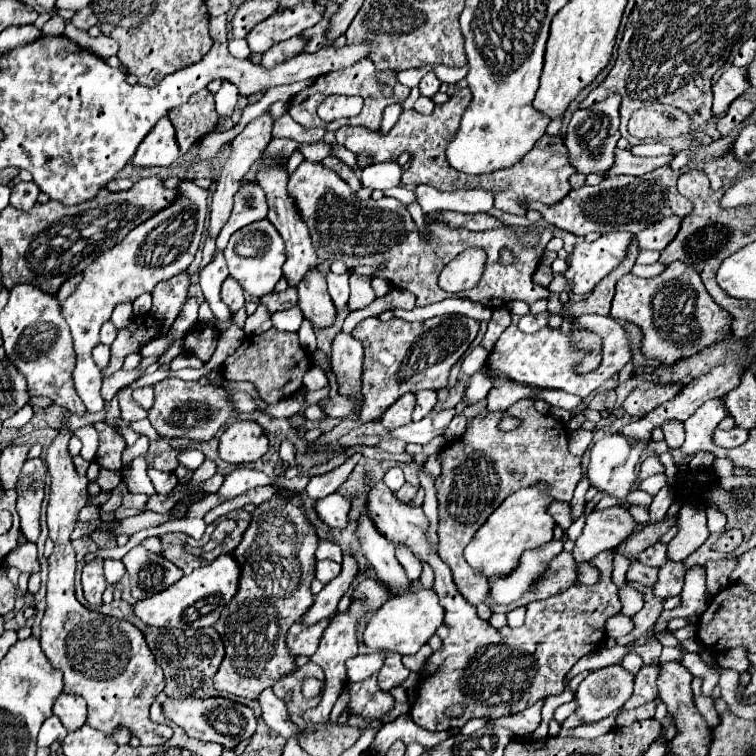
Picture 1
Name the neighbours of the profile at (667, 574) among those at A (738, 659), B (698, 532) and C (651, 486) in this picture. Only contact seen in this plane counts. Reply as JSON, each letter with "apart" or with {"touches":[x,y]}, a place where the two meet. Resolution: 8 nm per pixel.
{"A":"apart","B":{"touches":[675,561]},"C":"apart"}

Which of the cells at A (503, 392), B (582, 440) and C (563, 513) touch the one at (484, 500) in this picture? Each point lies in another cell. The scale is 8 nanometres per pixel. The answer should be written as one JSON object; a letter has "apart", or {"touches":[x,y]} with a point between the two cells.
{"A":{"touches":[509,407]},"B":{"touches":[569,449]},"C":{"touches":[560,500]}}

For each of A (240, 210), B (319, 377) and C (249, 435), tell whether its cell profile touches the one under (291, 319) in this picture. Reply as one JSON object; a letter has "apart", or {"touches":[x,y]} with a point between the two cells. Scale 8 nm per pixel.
{"A":"apart","B":"apart","C":"apart"}

